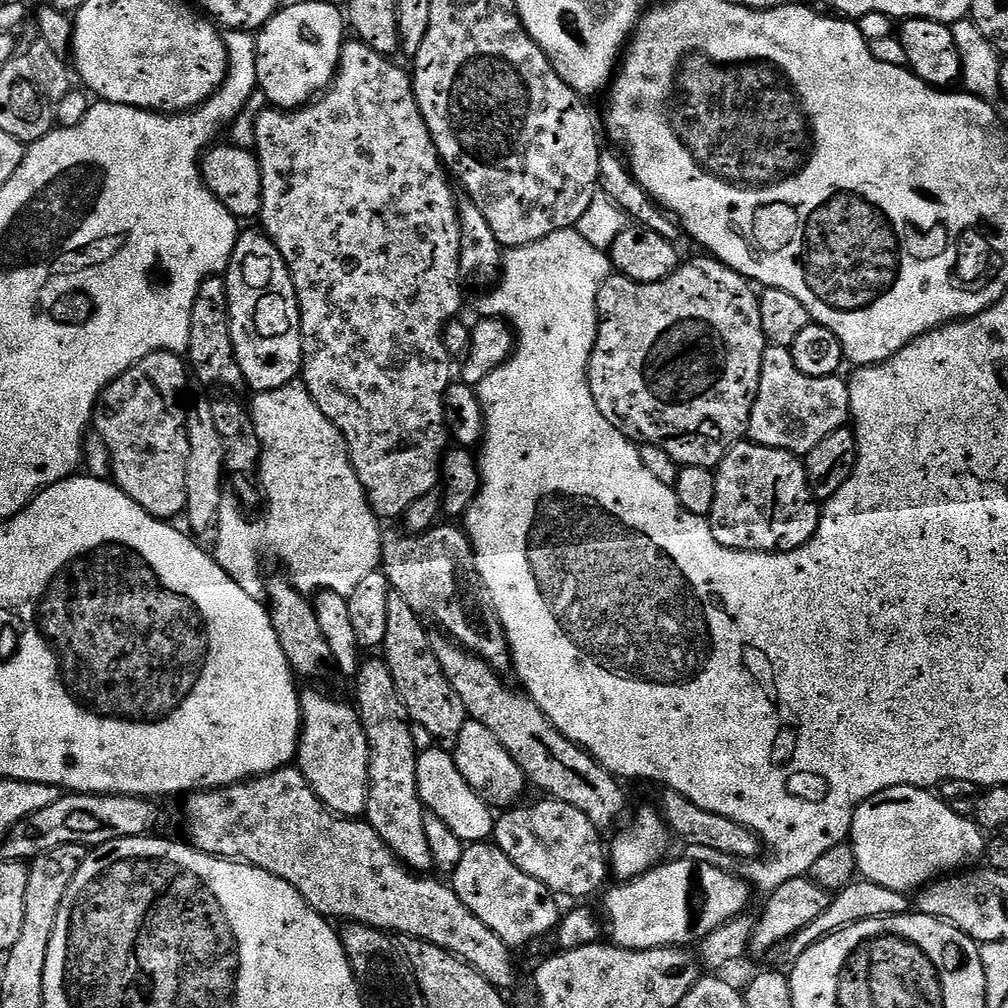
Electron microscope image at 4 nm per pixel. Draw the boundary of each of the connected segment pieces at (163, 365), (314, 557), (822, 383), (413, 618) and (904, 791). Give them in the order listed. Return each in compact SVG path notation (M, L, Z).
M152 352L134 366L130 366L130 370L123 372L113 384L106 385L103 392L100 393L100 397L96 400L96 409L92 411L91 427L94 429L95 435L102 438L102 442L110 454L110 462L112 463L111 479L116 487L126 493L134 502L138 502L138 506L142 506L142 510L146 510L146 514L150 514L156 520L165 522L175 521L175 516L179 512L181 515L186 509L186 464L190 458L190 442L186 438L188 408L186 407L186 400L184 404L184 391L188 388L188 380L190 381L190 368L183 355L175 352Z
M293 382L282 386L278 390L270 390L269 392L258 392L251 397L250 407L252 409L252 421L256 424L256 433L262 442L262 454L260 455L260 483L262 485L263 495L266 497L266 508L268 504L268 513L265 514L264 520L247 520L245 509L236 502L225 502L220 508L220 517L216 523L216 531L214 539L216 539L216 552L214 551L214 559L217 564L222 566L222 570L226 570L226 574L230 574L230 578L234 578L234 582L238 582L238 586L242 586L242 590L246 590L246 594L257 598L263 597L266 592L266 572L260 569L260 555L263 552L269 552L272 556L277 556L284 563L283 571L290 577L292 585L299 592L305 594L315 594L318 592L333 592L340 594L345 598L350 594L354 594L354 589L360 585L362 578L366 578L366 574L377 571L380 568L380 544L378 536L376 540L376 524L378 525L378 517L372 513L370 502L364 493L362 482L358 482L358 474L352 465L352 459L348 456L348 444L334 426L334 422L330 422L330 418L326 418L326 414L322 414L322 410L318 410L318 406L314 402L314 398L308 393L308 389L303 383Z
M765 347L758 394L750 410L747 439L774 450L786 450L804 458L824 439L849 423L852 403L848 380L843 375L810 378L794 366L791 351Z
M394 594L390 598L386 638L382 645L382 658L388 663L388 669L394 678L394 686L398 686L398 694L406 706L408 718L412 721L413 725L417 729L425 728L436 739L433 741L444 742L440 740L448 740L448 742L452 742L455 741L470 717L466 706L462 706L462 698L458 698L458 694L454 694L454 690L450 686L450 682L446 678L442 666L438 666L438 658L432 649L432 636L430 632L424 629L423 623L425 624L425 621L420 613L415 612L410 606L410 602L406 602L406 598Z
M894 786L858 805L850 843L863 879L886 886L886 890L912 894L945 874L985 859L986 836L976 821L958 818L951 803L932 795L936 794L926 788Z

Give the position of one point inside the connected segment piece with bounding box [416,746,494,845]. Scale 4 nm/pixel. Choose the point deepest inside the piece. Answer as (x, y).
(444, 792)

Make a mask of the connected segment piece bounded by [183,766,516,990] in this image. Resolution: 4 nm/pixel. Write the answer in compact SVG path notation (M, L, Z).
M299 767L280 768L277 772L241 780L226 788L213 788L210 792L193 792L184 802L184 824L188 827L187 839L191 847L208 856L261 868L290 882L300 897L325 918L337 916L340 922L369 924L371 928L379 928L389 934L401 932L401 937L424 940L478 970L478 974L482 974L482 978L494 987L509 990L515 986L513 949L508 948L506 942L490 930L490 926L485 926L479 918L470 914L470 910L466 910L466 906L462 906L462 898L458 898L451 883L428 880L432 878L405 868L371 824L360 818L337 816L328 809L318 794L314 794Z

